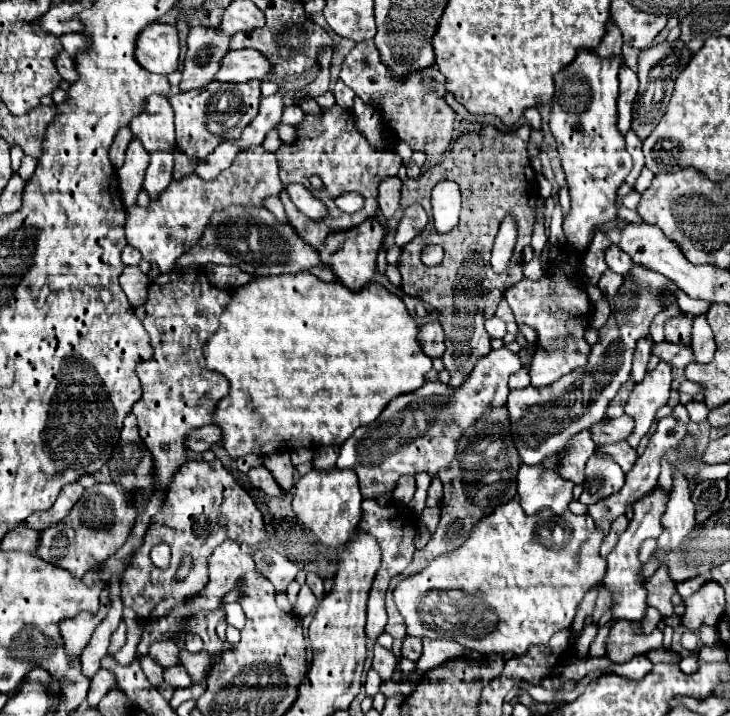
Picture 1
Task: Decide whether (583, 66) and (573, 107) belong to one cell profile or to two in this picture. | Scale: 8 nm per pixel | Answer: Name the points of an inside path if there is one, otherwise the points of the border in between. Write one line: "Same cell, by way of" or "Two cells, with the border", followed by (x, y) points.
Same cell, by way of (573, 87)

